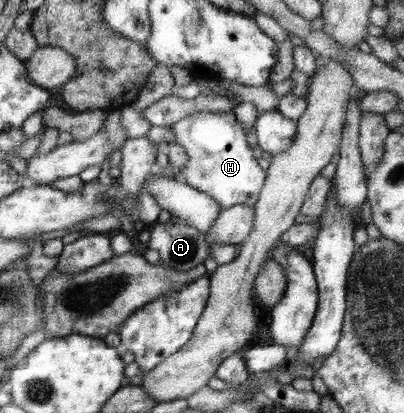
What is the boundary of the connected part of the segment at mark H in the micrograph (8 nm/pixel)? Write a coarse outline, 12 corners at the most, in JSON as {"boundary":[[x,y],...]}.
{"boundary":[[197,112],[169,127],[185,183],[221,210],[254,207],[266,181],[231,112]]}

